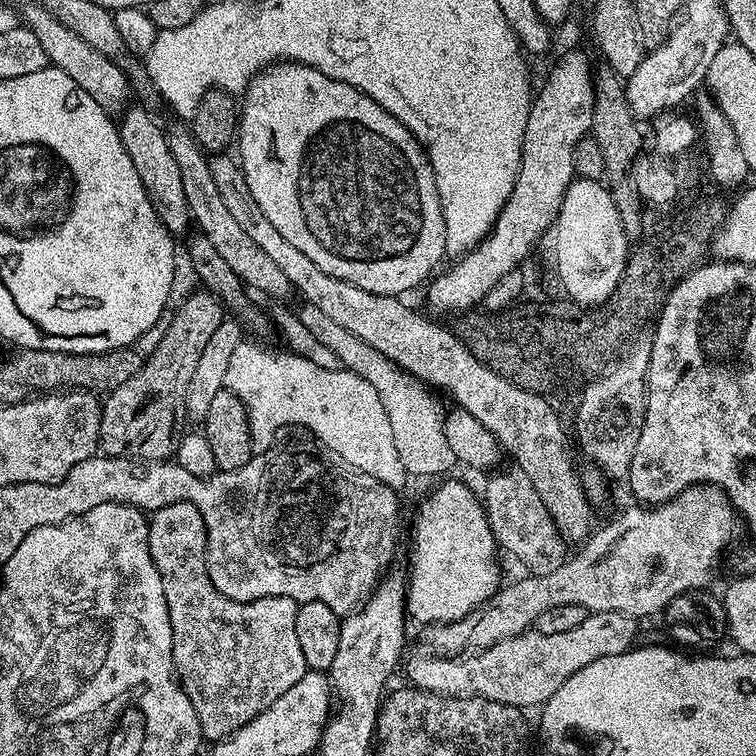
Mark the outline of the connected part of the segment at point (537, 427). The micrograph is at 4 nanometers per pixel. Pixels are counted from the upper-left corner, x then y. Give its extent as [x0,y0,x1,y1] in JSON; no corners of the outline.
[208,154,593,542]

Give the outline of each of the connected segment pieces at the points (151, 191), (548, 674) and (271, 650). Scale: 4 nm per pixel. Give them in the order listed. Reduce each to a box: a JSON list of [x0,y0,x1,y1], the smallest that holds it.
[[118,108,193,234],[407,612,637,710],[148,502,309,742]]

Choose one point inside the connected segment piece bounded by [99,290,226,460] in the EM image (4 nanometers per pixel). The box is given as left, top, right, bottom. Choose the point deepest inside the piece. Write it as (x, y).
(138, 419)

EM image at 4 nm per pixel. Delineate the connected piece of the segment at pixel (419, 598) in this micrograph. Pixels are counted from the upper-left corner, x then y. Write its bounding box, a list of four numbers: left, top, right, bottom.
[406,479,502,626]

